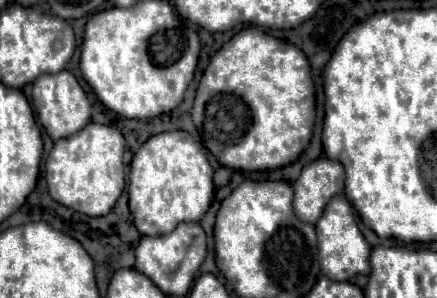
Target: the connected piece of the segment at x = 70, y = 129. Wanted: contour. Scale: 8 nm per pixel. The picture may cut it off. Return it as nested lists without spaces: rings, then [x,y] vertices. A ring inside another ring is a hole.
[[[61,70],[59,74],[43,74],[33,82],[33,106],[37,118],[51,140],[61,140],[77,134],[91,120],[91,102],[77,82],[77,78],[69,70]]]

